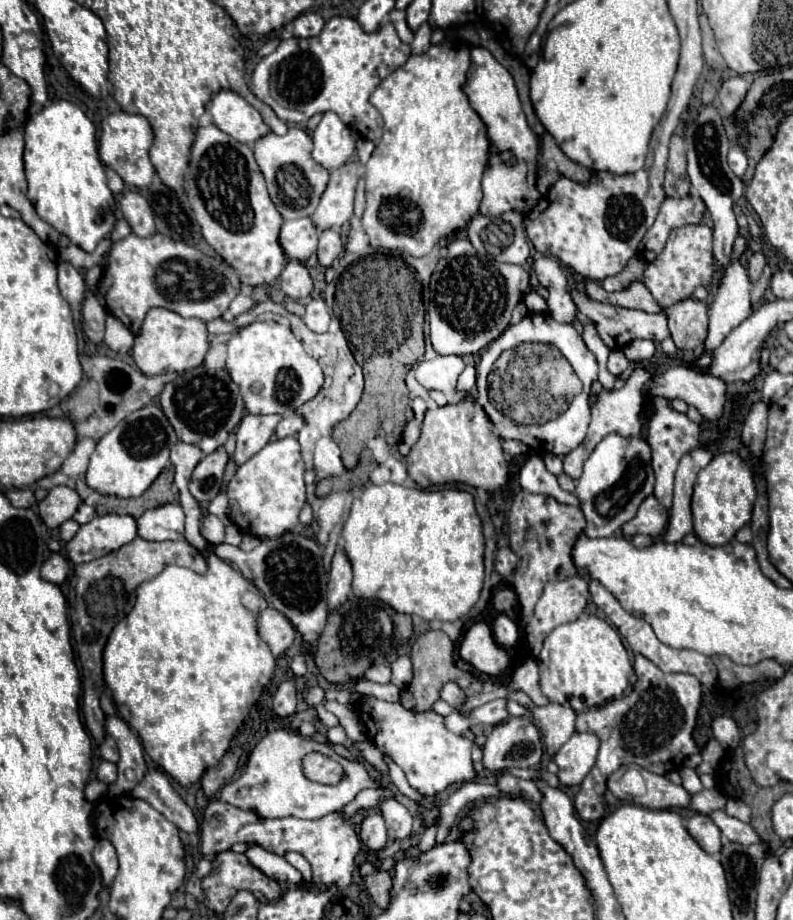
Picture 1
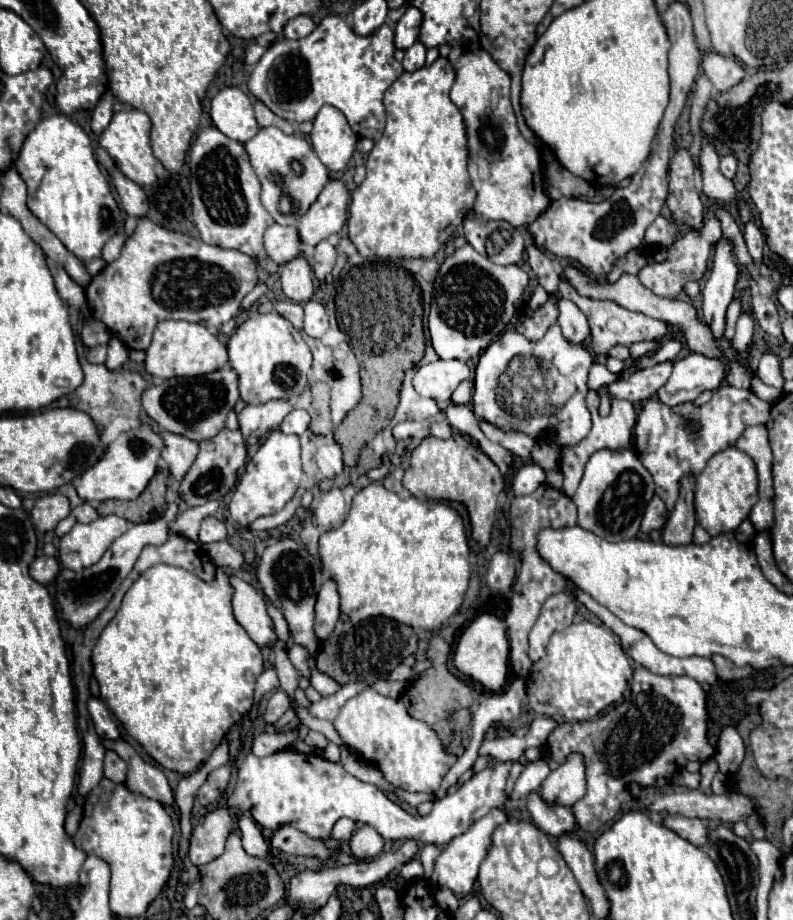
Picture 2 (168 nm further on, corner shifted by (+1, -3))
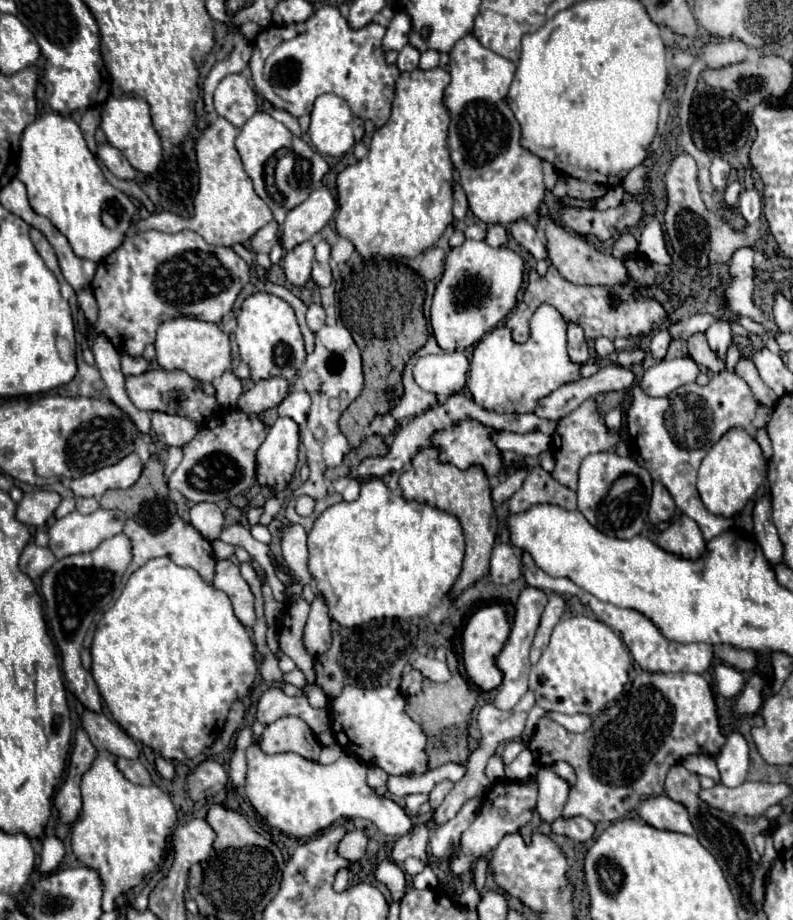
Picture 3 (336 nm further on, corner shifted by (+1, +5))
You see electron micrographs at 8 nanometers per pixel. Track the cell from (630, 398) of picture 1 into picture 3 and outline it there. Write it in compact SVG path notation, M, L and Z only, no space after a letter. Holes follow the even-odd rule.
M589 398L585 400L575 412L571 412L569 416L565 416L555 434L551 436L553 440L553 456L555 456L555 468L551 472L551 476L561 482L563 486L571 488L571 490L577 490L577 470L579 470L579 464L581 460L587 456L587 454L595 454L595 452L605 452L605 450L613 450L615 448L615 442L617 442L617 436L611 434L607 430L607 426L603 424L601 416L597 414L597 408L595 408L595 400Z

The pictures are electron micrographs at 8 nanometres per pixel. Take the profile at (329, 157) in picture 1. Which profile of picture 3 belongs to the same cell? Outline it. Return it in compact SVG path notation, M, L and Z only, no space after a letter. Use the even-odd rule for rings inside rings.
M321 94L311 112L309 138L313 146L327 156L343 156L353 144L353 116L345 100L333 94Z

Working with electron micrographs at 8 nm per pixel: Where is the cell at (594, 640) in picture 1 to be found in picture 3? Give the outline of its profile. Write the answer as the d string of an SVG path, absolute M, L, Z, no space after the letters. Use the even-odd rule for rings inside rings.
M573 616L567 620L561 620L551 634L549 646L539 658L539 662L531 668L529 676L529 688L535 690L537 706L549 710L549 712L563 712L563 714L589 714L595 716L607 706L613 704L622 695L625 684L629 681L629 672L634 669L633 660L629 656L629 650L621 636L613 632L609 626L601 624L595 618L587 616Z

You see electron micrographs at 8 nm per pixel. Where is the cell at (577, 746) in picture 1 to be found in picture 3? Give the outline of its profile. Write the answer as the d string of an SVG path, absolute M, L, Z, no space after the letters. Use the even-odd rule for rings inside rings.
M539 766L537 782L539 782L537 814L541 816L543 822L551 824L553 820L561 818L571 786L565 780L561 780L549 766Z

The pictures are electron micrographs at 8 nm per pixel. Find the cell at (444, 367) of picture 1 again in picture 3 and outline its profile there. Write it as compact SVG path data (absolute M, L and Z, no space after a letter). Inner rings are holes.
M443 352L423 356L415 362L413 368L415 382L423 390L433 392L439 398L439 402L445 402L449 396L461 392L467 380L467 372L469 360L463 352Z

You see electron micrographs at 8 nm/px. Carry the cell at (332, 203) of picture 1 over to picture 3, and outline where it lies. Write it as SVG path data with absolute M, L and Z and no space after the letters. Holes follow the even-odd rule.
M325 186L311 192L305 202L287 212L287 218L281 226L283 248L291 250L297 244L315 236L331 220L335 208L337 202Z

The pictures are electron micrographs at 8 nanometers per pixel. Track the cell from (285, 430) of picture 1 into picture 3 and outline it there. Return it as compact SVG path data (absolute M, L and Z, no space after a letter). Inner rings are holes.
M291 392L277 406L277 412L279 412L279 416L287 416L287 418L293 418L297 424L303 424L309 408L311 408L311 398L307 392Z

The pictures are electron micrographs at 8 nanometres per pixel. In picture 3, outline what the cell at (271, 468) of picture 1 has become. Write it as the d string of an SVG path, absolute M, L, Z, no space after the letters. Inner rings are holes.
M277 418L257 452L257 482L273 490L289 484L297 468L299 428L291 418Z

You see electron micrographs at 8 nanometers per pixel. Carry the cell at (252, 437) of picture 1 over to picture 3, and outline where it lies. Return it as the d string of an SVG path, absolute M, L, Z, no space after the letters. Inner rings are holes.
M271 376L269 380L259 380L249 392L241 394L237 400L237 408L247 414L259 414L277 406L289 394L289 382L279 376Z

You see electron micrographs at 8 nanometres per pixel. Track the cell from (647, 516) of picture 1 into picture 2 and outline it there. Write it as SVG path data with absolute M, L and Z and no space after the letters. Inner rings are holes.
M653 496L653 500L647 504L645 514L643 514L643 522L641 522L641 532L649 534L651 530L661 530L667 522L667 508L661 502L659 496Z

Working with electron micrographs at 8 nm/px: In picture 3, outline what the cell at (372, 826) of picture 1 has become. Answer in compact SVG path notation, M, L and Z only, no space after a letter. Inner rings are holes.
M351 830L351 832L347 832L345 836L343 836L343 840L341 840L341 844L337 846L337 854L341 856L341 858L345 858L345 860L349 860L351 864L355 864L355 862L359 862L363 856L365 856L365 852L367 852L367 834L365 832L361 832L361 830Z

